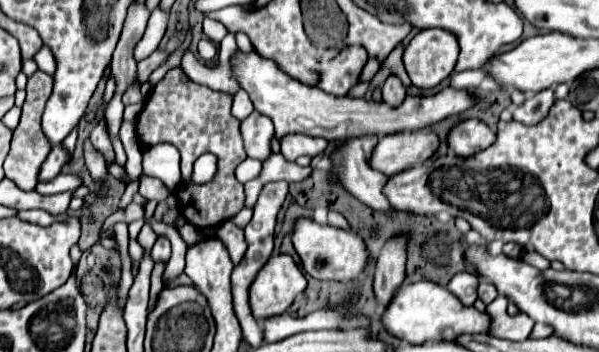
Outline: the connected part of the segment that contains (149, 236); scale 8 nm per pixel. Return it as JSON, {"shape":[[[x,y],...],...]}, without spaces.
{"shape":[[[145,223],[138,235],[138,243],[142,249],[152,249],[158,235],[151,229],[150,224]]]}

